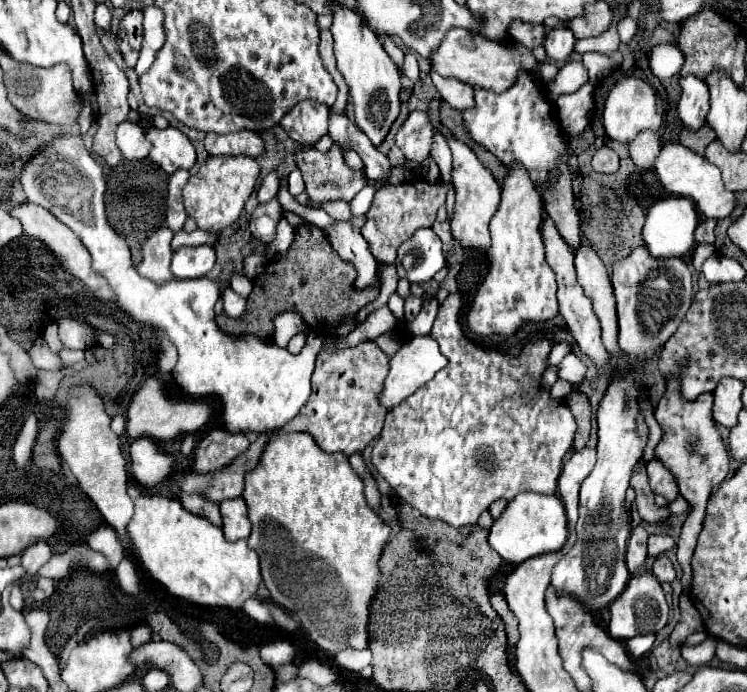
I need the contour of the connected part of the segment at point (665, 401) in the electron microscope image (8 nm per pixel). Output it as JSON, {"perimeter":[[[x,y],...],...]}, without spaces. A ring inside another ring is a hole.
{"perimeter":[[[672,373],[666,381],[666,391],[654,411],[654,417],[658,425],[662,427],[662,437],[654,449],[654,455],[658,461],[662,461],[668,471],[678,481],[680,495],[690,503],[688,519],[684,521],[680,541],[678,541],[678,561],[684,569],[682,585],[684,589],[690,589],[690,557],[696,547],[698,535],[702,531],[702,521],[706,513],[706,503],[712,491],[726,479],[728,467],[730,467],[730,455],[726,451],[726,445],[722,441],[722,435],[718,431],[718,425],[712,417],[712,393],[702,393],[694,401],[686,401],[680,391],[680,375]]]}

